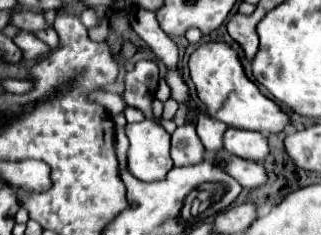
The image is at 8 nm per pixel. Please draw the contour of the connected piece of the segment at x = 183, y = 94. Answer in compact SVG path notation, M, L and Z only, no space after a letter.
M174 70L174 72L170 72L168 74L168 84L170 84L170 88L172 88L172 96L178 100L178 104L184 104L186 100L188 100L188 86L186 86L186 82L180 78L180 72L178 70Z

